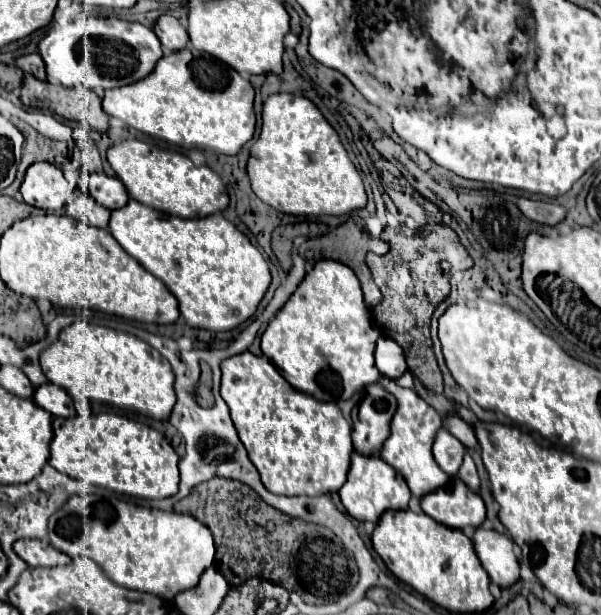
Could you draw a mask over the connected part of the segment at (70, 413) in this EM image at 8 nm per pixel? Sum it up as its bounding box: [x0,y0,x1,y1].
[34,383,76,417]

